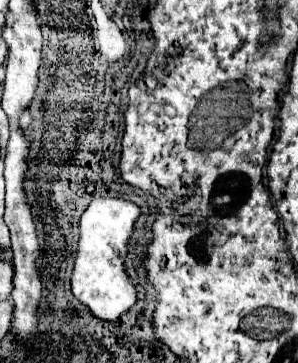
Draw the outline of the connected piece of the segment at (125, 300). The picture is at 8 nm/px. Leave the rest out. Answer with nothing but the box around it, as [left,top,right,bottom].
[72,198,140,322]

